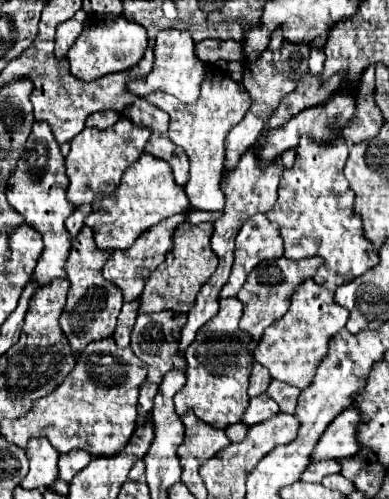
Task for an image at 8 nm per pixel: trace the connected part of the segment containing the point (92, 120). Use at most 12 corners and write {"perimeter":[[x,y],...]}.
{"perimeter":[[102,111],[86,119],[86,127],[108,129],[118,121],[118,113]]}

